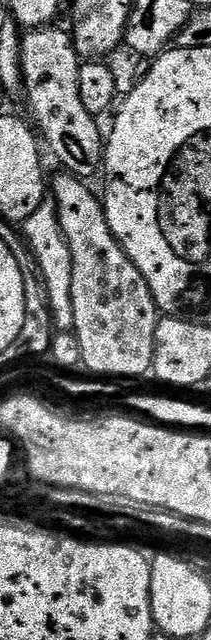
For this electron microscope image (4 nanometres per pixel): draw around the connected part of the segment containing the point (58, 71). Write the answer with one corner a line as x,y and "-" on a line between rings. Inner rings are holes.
54,24
42,26
38,30
26,30
21,35
22,85
30,105
29,117
40,131
45,145
47,142
51,152
58,157
61,169
90,180
104,166
104,130
98,127
99,119
84,108
84,100
80,100
80,55
71,31
57,30
56,27

